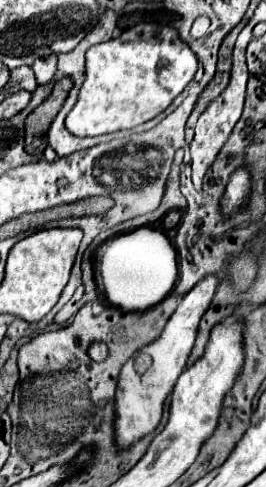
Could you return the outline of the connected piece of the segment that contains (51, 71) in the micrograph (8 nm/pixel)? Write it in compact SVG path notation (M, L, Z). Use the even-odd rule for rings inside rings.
M46 56L46 58L40 58L40 60L34 62L32 70L34 70L34 74L36 74L38 84L48 84L50 80L54 80L56 62L58 62L58 56Z

